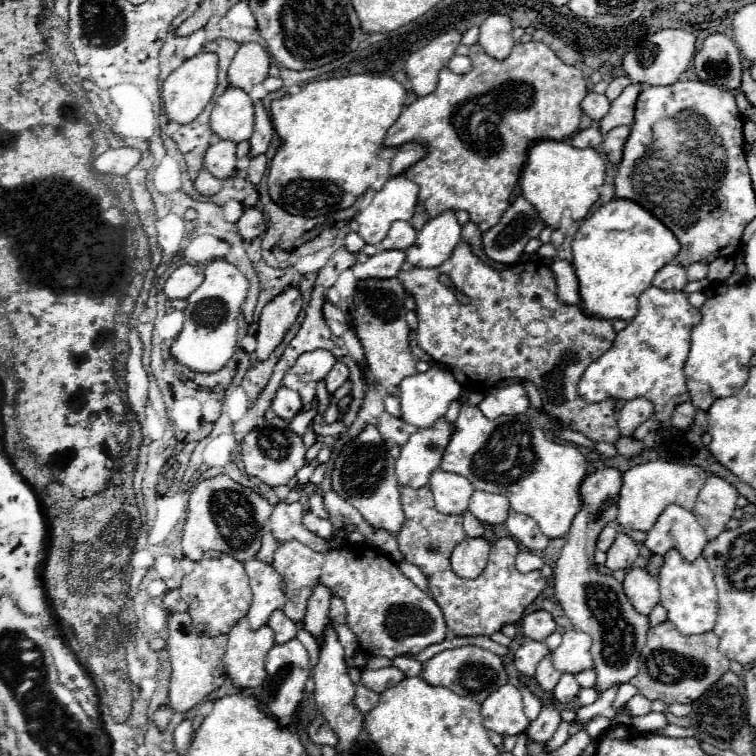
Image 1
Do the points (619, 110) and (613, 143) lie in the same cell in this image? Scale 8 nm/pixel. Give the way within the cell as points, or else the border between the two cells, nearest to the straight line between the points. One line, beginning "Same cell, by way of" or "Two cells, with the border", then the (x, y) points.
Two cells, with the border (603, 135), (606, 134), (606, 132), (612, 130), (612, 128), (616, 128), (616, 126), (631, 125)

